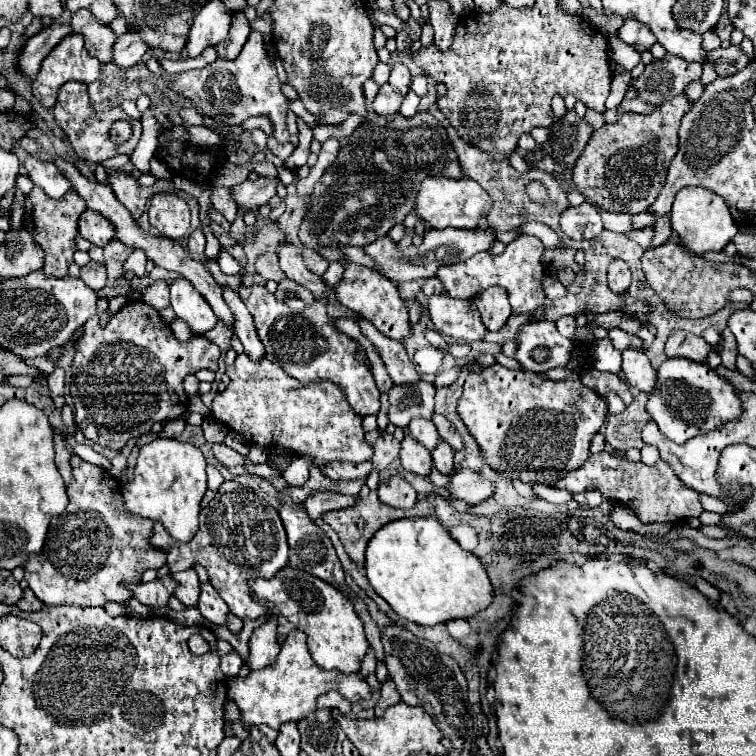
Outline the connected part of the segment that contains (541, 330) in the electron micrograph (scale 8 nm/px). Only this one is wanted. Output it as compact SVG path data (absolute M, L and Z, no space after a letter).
M528 322L520 328L518 350L514 358L532 372L548 372L566 366L570 360L572 340L560 336L554 322Z

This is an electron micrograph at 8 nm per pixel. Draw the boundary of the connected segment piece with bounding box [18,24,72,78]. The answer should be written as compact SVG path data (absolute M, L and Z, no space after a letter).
M52 24L48 28L42 28L36 36L32 36L20 54L18 60L18 68L22 74L36 78L40 62L50 54L50 50L64 38L72 34L72 26L70 24Z

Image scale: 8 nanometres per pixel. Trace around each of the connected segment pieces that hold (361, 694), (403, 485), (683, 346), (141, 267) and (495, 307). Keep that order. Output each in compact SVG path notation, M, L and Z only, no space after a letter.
M294 630L286 636L274 664L270 664L260 672L250 672L246 678L234 676L228 680L228 696L242 710L244 724L246 726L268 724L274 730L278 730L284 722L298 722L306 714L314 712L316 698L330 690L338 690L350 702L370 700L370 686L366 684L364 678L360 678L360 674L344 676L342 672L336 670L332 672L320 670L320 666L308 656L306 636L300 630Z
M392 476L388 482L378 486L378 498L388 506L408 510L416 504L416 490L402 476Z
M684 330L672 332L666 342L668 358L688 358L694 362L706 362L710 352L712 352L712 346L706 344L702 336L694 336Z
M134 250L128 258L128 262L124 264L124 270L132 270L136 276L146 276L146 256L138 250Z
M492 286L492 288L484 290L480 296L474 298L474 302L478 306L478 312L480 312L480 318L486 326L486 330L490 330L490 332L500 330L506 324L508 316L512 314L508 294L500 286Z

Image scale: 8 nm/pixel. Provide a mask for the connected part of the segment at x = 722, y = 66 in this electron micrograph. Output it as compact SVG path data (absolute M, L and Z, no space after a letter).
M730 44L728 48L718 48L718 50L708 52L708 62L716 64L718 76L732 76L732 74L740 72L742 68L746 68L750 58L746 56L746 52L740 46Z

